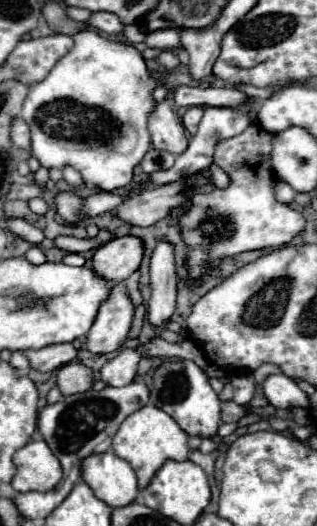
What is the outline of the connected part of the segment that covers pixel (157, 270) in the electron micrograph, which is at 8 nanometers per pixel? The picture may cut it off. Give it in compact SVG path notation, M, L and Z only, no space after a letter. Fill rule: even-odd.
M166 239L158 241L156 249L150 257L150 287L152 295L148 301L148 313L146 321L158 329L160 325L166 325L174 313L176 307L176 287L178 287L178 275L176 275L176 259L174 259L174 245Z

